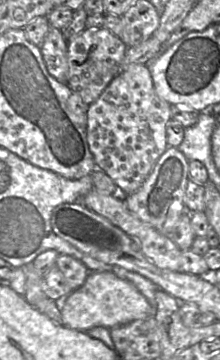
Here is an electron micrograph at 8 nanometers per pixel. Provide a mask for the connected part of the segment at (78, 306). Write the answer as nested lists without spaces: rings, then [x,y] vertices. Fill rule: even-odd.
[[[90,272],[84,284],[60,302],[62,324],[72,330],[87,331],[94,327],[111,329],[134,320],[154,316],[154,308],[129,281],[112,272]]]

